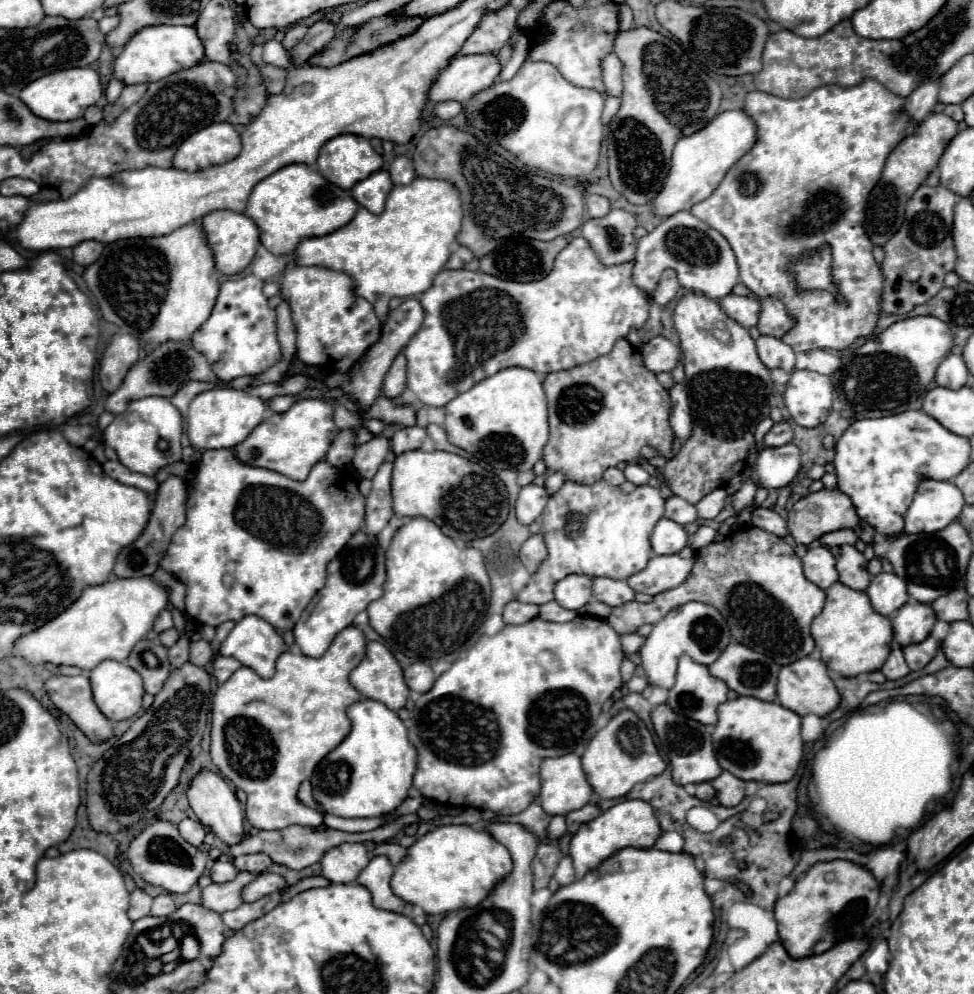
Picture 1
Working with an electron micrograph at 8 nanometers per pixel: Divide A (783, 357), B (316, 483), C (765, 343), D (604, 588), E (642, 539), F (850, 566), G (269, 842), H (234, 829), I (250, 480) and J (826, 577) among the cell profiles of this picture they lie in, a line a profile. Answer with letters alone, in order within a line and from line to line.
A C
B I
D
E
F
G
H
J

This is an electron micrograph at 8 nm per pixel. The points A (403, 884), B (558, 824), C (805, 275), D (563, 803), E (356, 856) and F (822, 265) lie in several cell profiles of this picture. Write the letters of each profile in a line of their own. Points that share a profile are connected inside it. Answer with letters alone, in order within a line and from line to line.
A
B
C F
D
E

